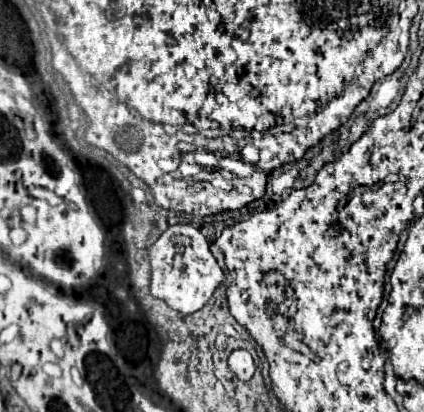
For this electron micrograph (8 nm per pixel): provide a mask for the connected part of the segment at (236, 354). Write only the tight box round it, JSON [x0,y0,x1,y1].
[229,350,255,382]

